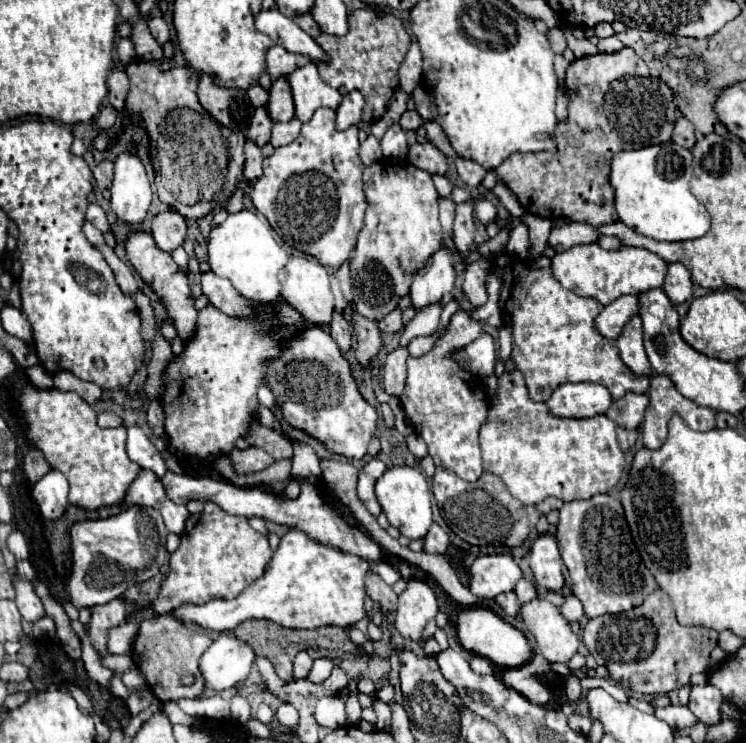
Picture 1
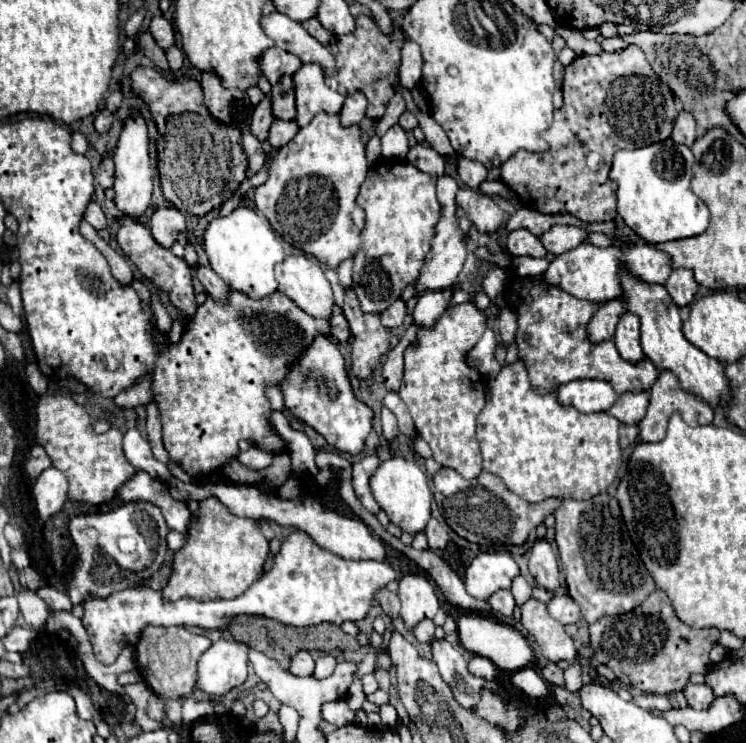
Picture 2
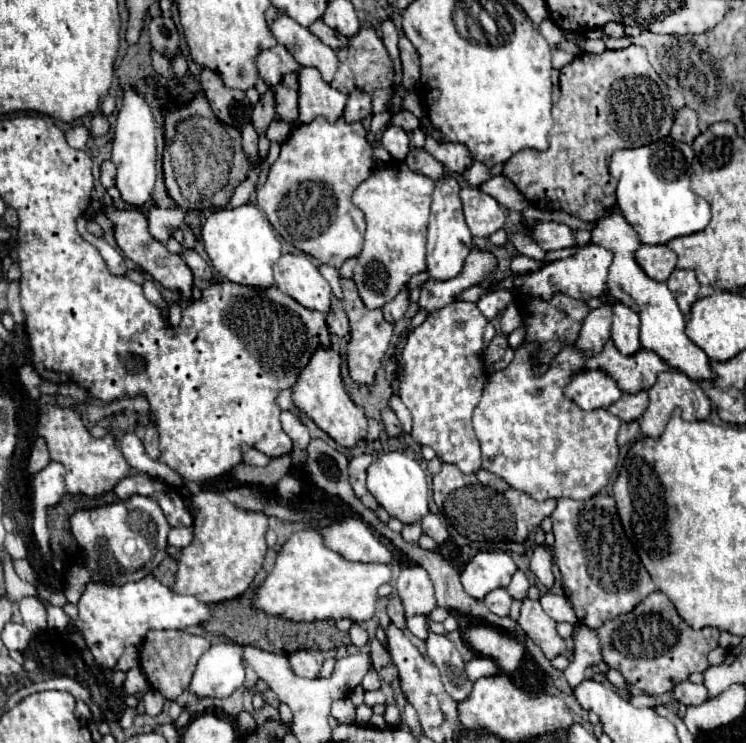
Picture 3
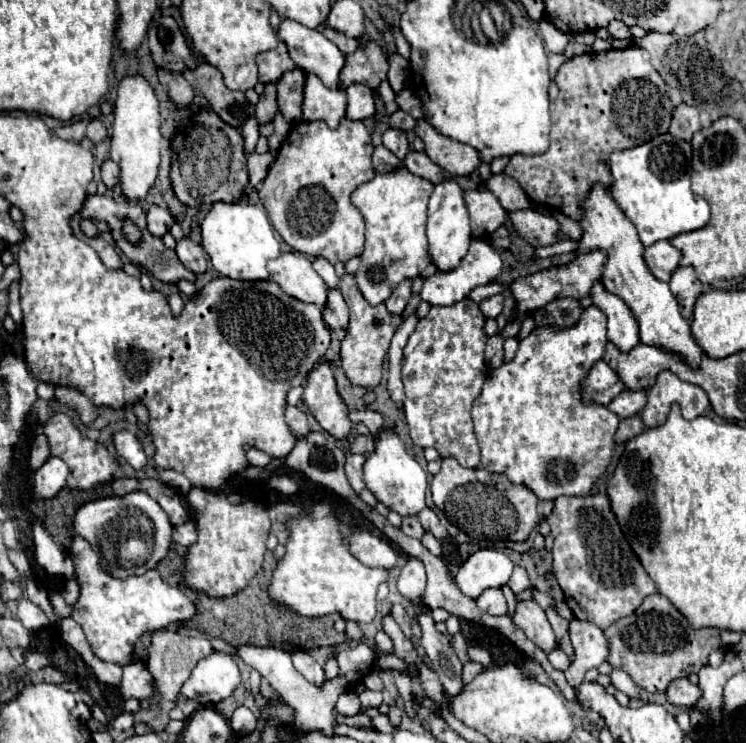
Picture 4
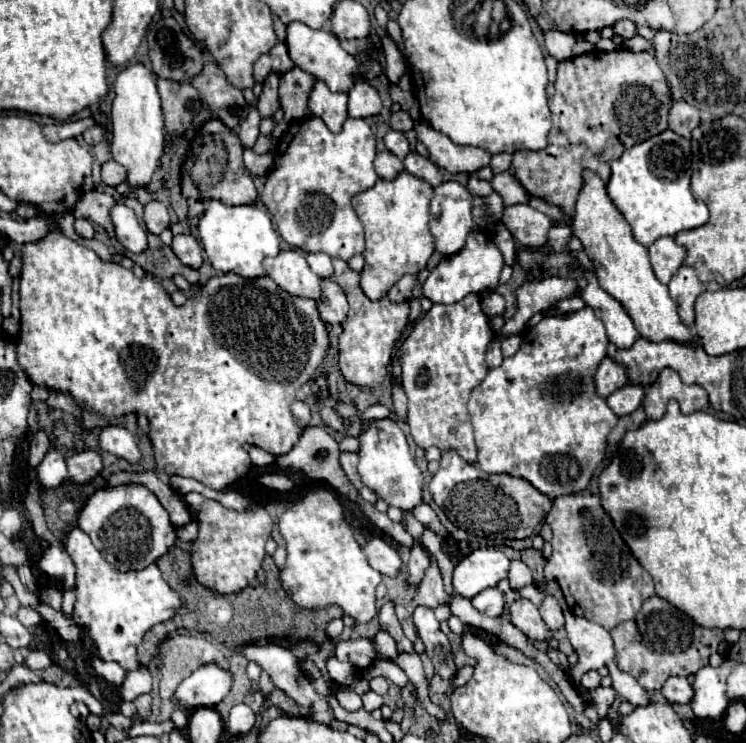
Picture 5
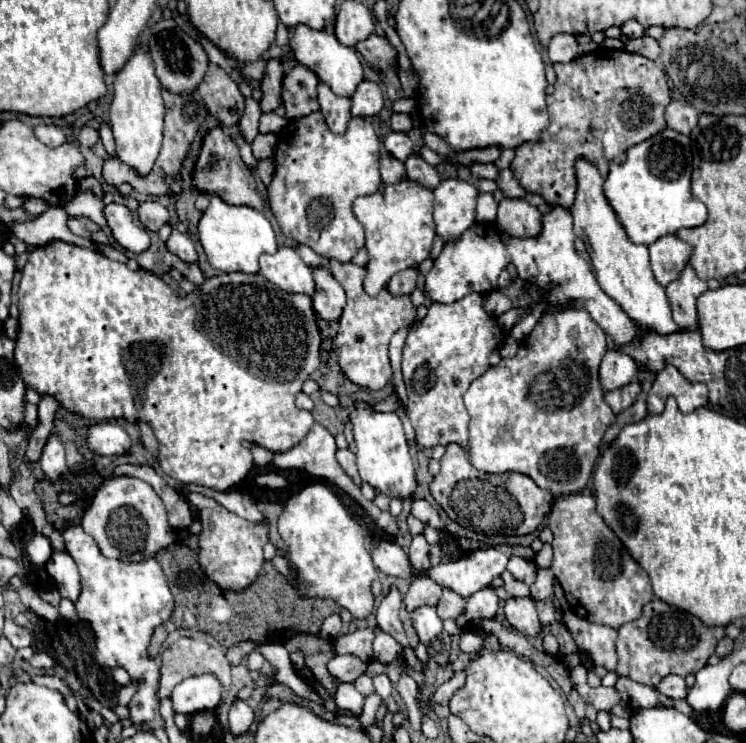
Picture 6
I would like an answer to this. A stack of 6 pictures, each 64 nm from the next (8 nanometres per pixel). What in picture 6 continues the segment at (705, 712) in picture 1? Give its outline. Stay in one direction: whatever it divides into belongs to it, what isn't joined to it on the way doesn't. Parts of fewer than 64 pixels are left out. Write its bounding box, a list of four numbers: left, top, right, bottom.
[656,674,688,700]

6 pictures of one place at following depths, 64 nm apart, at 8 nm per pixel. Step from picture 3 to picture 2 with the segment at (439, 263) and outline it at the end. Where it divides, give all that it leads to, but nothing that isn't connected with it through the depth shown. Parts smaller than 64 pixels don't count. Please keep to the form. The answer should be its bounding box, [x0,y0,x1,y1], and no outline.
[416,176,466,296]

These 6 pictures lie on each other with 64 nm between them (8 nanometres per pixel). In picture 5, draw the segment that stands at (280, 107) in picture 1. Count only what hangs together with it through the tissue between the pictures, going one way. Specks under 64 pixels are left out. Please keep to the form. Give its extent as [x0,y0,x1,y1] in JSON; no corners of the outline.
[280,68,316,120]

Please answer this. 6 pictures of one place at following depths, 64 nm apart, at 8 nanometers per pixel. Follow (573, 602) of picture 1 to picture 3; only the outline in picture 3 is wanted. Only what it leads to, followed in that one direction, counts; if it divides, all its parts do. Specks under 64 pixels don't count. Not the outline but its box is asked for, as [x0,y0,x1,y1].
[540,592,578,624]

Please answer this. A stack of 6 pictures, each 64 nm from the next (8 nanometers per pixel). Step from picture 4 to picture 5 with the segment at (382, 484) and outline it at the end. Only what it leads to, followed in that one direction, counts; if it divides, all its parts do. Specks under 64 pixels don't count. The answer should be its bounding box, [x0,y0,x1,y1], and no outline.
[358,418,424,510]

